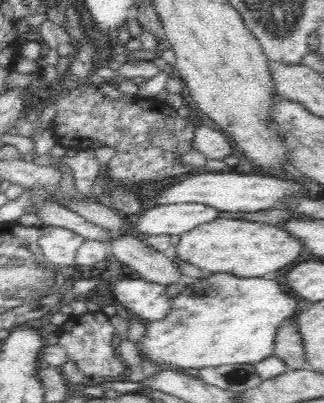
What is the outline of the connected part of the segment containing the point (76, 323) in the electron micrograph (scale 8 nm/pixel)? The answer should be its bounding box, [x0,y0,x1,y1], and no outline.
[56,310,126,378]

